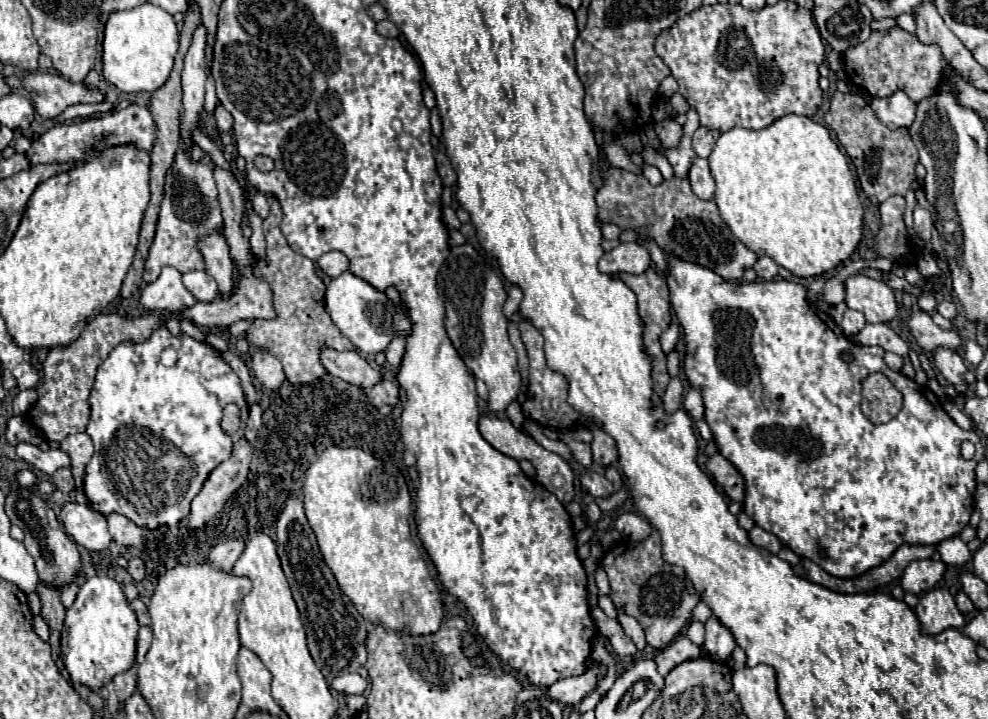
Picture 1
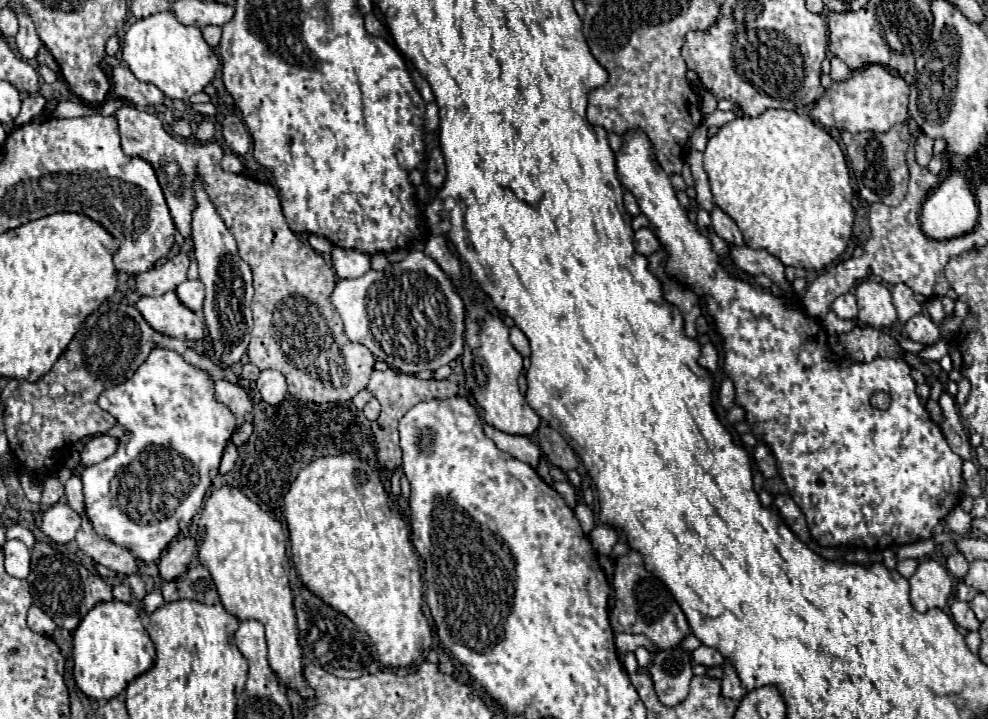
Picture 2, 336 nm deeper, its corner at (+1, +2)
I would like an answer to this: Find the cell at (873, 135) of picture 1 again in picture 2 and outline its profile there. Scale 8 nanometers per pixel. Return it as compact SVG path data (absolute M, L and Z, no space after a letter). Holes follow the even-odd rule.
M908 122L894 124L888 132L876 134L876 132L858 132L852 134L848 130L840 130L842 142L846 146L846 156L850 160L850 166L854 170L856 182L858 182L858 192L868 204L882 202L886 206L898 206L908 188L910 172L906 164L906 152L908 152L908 142L910 142L910 132L908 132Z

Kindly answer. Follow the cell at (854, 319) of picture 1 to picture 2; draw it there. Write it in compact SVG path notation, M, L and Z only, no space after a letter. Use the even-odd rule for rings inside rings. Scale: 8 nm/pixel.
M848 292L848 294L840 296L840 298L836 298L834 304L832 304L832 310L834 310L836 316L842 318L842 320L856 318L856 314L858 314L858 306L856 306L856 298L854 298L854 294Z

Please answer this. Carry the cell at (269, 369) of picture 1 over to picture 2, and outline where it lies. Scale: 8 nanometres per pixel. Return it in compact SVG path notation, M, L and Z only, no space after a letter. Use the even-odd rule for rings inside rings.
M262 370L256 380L256 388L268 404L280 404L286 396L286 380L282 372L276 370Z

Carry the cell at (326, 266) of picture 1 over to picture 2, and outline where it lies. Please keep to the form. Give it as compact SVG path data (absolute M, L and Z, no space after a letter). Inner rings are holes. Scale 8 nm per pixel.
M334 248L330 256L338 278L358 278L370 270L370 256L360 254L356 250Z

